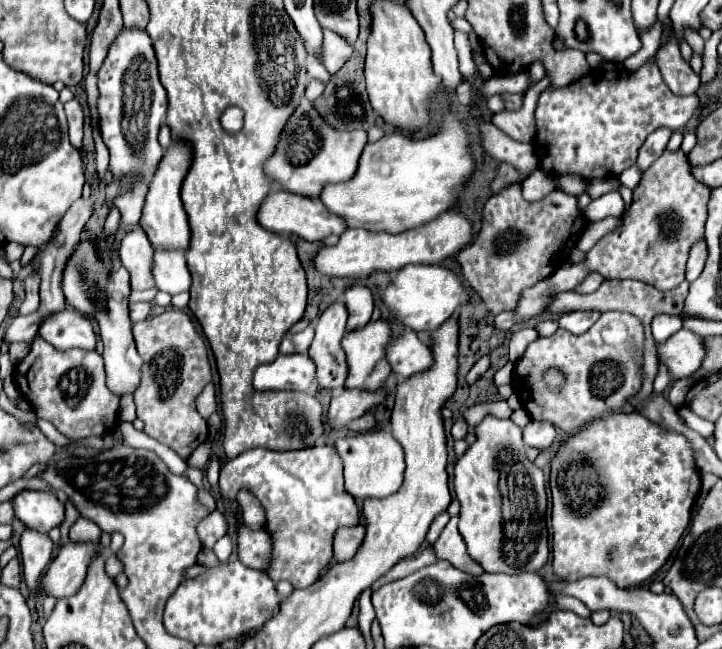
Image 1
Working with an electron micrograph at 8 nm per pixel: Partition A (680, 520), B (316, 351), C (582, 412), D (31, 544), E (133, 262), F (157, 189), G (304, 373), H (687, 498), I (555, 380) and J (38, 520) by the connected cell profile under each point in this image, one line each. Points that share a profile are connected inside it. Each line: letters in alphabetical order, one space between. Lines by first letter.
A H
B
C
D
E
F
G
I
J

